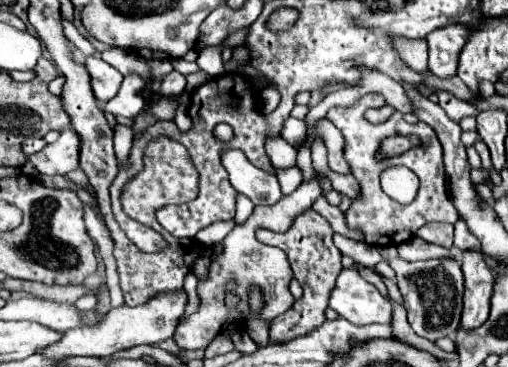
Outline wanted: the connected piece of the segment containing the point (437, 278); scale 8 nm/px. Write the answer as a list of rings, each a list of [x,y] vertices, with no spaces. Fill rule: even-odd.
[[[383,246],[381,256],[395,270],[397,286],[403,294],[403,304],[407,308],[407,318],[417,336],[425,336],[435,342],[445,336],[453,336],[459,328],[461,308],[463,308],[463,272],[459,260],[425,260],[425,262],[405,262],[399,260],[395,246]]]

